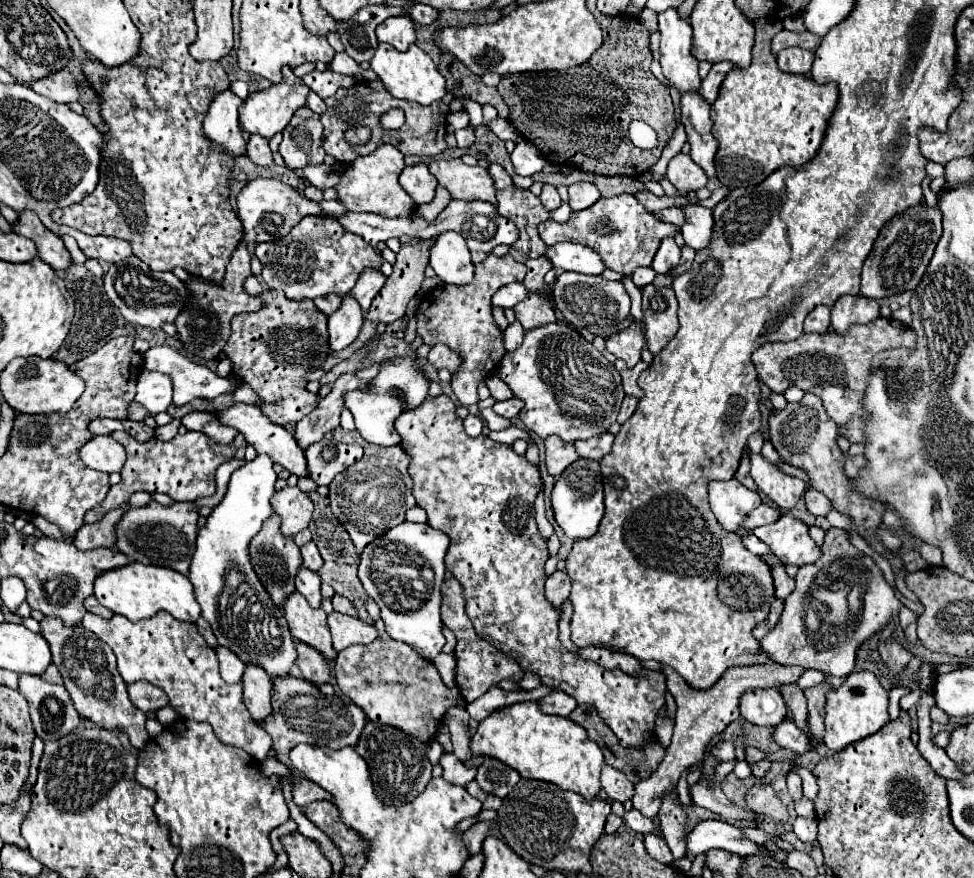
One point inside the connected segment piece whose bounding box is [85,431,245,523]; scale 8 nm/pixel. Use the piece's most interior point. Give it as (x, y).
(184, 468)

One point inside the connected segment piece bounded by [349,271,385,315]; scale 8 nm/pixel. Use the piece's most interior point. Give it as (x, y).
(367, 285)

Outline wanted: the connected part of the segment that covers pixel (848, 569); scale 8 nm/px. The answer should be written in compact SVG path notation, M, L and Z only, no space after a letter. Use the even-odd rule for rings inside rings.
M843 529L827 531L821 553L823 555L813 565L803 565L799 569L795 577L795 589L785 599L785 609L779 623L759 643L761 651L767 653L767 657L779 665L797 665L803 669L817 669L825 675L847 677L855 667L857 647L873 633L877 633L883 625L887 625L901 609L901 603L897 601L891 585L883 579L883 573L875 565L875 561L867 555L861 555L861 551L849 543Z

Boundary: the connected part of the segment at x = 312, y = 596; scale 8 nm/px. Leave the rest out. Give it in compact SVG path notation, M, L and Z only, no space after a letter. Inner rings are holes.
M305 567L299 571L297 575L297 591L307 599L307 603L311 607L321 607L321 593L319 593L319 587L321 587L321 577L313 571L307 571Z

